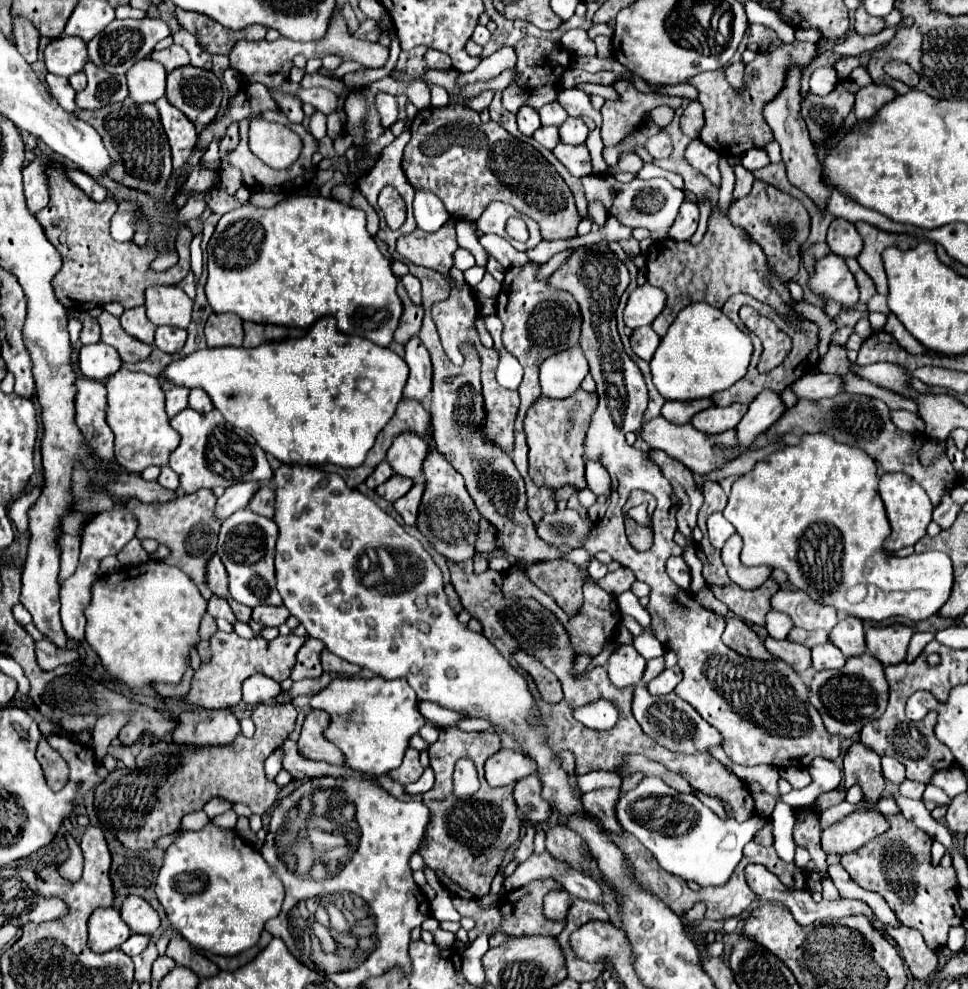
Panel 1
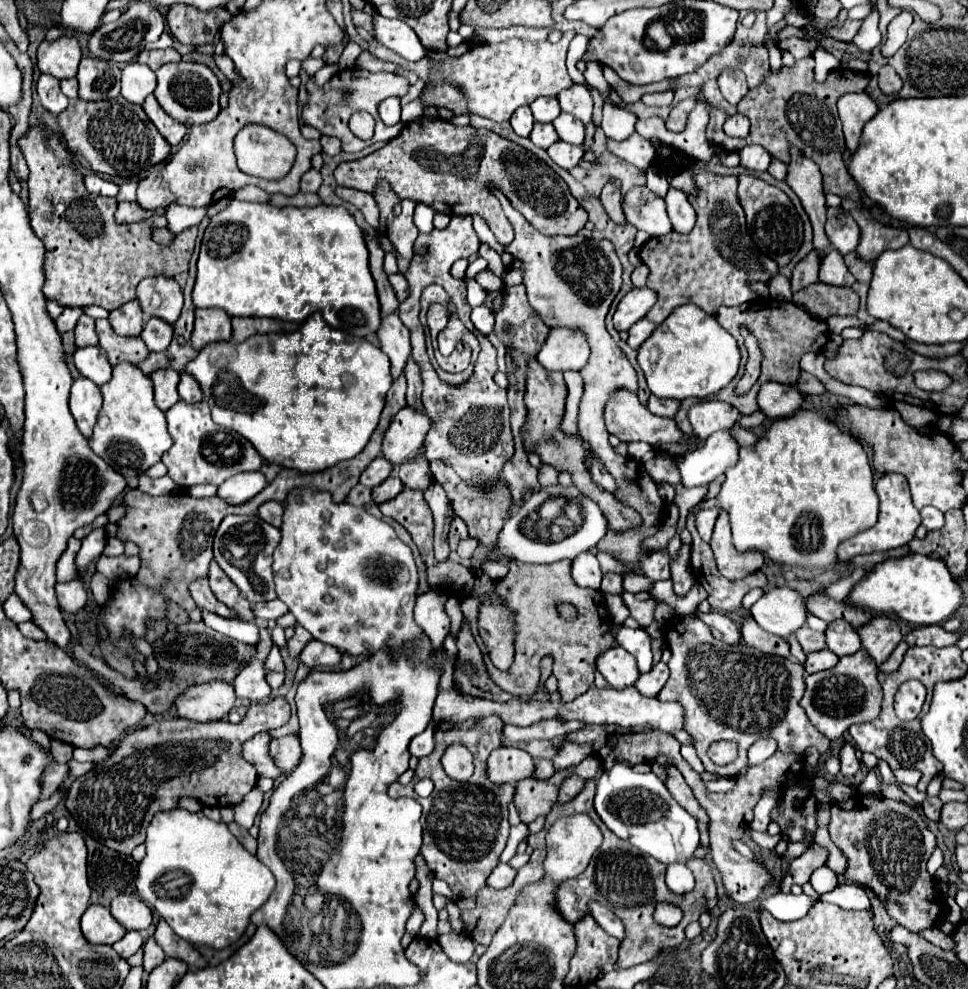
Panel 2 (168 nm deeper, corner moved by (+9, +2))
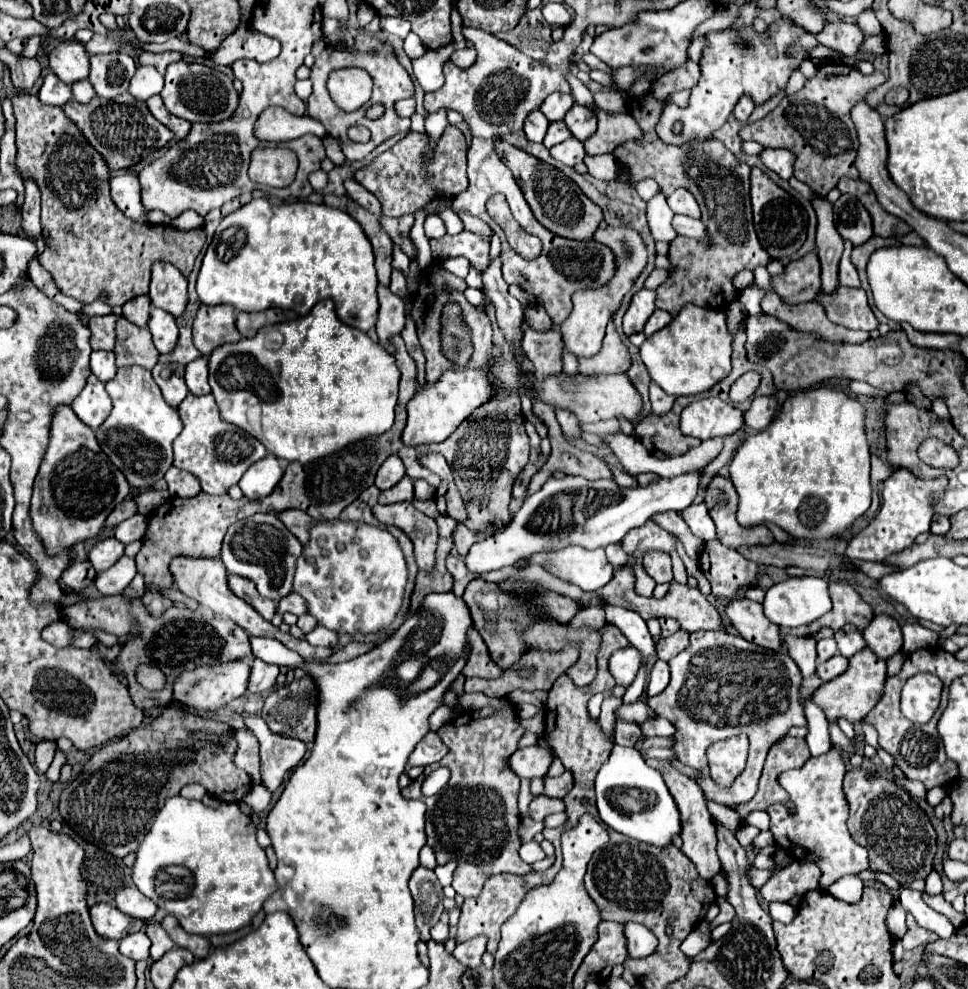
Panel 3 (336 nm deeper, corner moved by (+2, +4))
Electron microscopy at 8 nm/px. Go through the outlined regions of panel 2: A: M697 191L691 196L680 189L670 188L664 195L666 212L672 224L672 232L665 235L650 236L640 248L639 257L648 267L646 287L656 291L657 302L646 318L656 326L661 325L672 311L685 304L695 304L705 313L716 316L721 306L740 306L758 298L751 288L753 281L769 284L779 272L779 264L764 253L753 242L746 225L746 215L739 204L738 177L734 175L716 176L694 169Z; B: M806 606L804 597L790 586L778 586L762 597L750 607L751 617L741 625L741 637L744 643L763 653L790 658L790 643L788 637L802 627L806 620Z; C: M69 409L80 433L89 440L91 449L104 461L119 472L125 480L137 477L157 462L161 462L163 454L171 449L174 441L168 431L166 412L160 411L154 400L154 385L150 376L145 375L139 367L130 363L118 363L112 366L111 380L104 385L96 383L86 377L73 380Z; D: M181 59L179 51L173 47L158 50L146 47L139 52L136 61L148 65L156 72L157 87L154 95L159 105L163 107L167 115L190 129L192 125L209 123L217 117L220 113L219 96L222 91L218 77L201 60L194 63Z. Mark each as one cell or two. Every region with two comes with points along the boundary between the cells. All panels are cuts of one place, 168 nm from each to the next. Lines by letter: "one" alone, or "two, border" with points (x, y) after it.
A: two, border (689, 197), (695, 212), (695, 221), (692, 229), (688, 233), (672, 232)
B: two, border (751, 616), (764, 630), (787, 638)
C: two, border (100, 386), (102, 402), (94, 422), (92, 435), (89, 439)
D: two, border (182, 60), (167, 62), (155, 71)

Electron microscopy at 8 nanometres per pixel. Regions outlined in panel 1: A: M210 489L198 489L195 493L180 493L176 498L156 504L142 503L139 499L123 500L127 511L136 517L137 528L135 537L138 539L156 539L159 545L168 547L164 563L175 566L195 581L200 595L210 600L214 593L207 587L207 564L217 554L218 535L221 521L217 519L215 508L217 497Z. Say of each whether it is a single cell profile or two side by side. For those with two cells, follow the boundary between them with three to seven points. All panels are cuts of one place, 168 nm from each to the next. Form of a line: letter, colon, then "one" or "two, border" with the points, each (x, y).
A: one

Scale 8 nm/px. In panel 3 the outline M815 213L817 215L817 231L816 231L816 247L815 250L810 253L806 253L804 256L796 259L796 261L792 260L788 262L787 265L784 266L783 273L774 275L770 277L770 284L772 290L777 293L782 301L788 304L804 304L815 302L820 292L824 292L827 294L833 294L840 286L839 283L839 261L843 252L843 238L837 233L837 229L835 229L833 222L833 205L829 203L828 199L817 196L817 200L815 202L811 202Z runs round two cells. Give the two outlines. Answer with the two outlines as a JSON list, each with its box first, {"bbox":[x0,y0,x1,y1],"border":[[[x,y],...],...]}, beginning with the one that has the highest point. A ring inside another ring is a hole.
[{"bbox":[811,196,843,294],"border":[[[817,196],[815,202],[811,202],[817,215],[816,247],[815,251],[821,263],[821,287],[824,293],[833,294],[840,286],[839,261],[843,252],[843,238],[837,233],[833,222],[833,205],[828,199]]]},{"bbox":[770,250,821,304],"border":[[[815,250],[788,262],[783,273],[770,277],[772,290],[788,304],[815,302],[821,287],[821,263]]]}]

